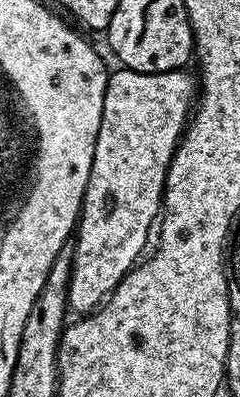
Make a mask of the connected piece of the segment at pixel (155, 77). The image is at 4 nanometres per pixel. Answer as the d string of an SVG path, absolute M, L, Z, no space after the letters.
M118 69L115 75L113 72L107 78L106 92L104 93L104 113L100 121L100 133L96 137L96 153L92 161L92 173L86 186L86 195L82 198L82 213L78 217L76 238L72 243L74 268L70 274L70 284L68 285L68 293L66 294L66 301L71 312L90 313L101 307L114 292L116 285L120 285L120 281L124 276L143 258L144 252L147 250L146 242L149 239L151 242L152 228L155 226L162 209L162 194L166 188L168 165L172 161L174 150L178 147L178 142L182 140L182 133L186 129L187 122L192 114L192 108L196 103L196 79L195 76L193 79L188 72L189 70L179 69L176 71L165 71L164 73L140 73L139 71Z

